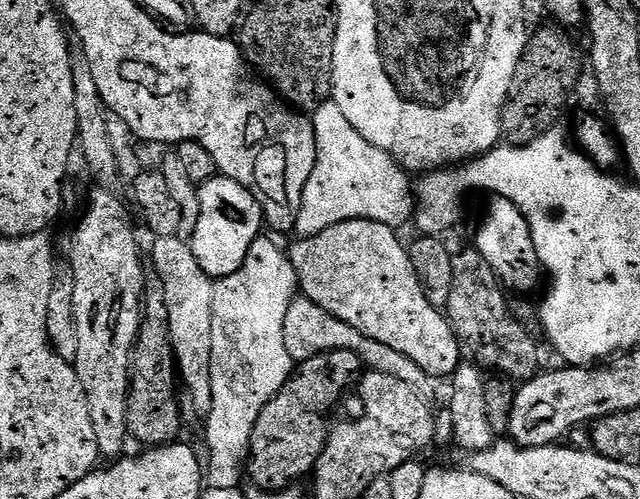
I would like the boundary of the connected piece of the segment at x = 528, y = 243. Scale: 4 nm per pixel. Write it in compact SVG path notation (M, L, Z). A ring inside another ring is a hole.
M492 197L487 201L488 208L484 211L484 220L481 221L474 240L476 251L482 253L486 265L490 265L505 288L513 287L516 291L534 290L540 283L540 275L542 279L542 268L526 217L508 199Z

